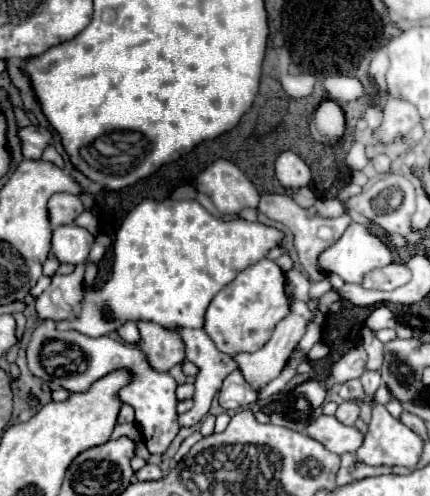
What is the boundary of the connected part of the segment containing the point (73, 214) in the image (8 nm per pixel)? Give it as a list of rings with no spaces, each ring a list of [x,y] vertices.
[[[54,194],[48,202],[48,214],[54,226],[74,224],[74,220],[82,214],[82,210],[84,204],[76,194]]]

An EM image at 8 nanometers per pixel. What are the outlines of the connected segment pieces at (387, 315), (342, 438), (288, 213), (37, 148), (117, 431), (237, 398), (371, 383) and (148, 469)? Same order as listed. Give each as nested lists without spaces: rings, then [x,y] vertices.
[[[380,306],[376,308],[368,318],[366,318],[366,326],[376,332],[380,328],[394,328],[396,326],[396,318],[394,314],[388,310],[388,306]]]
[[[318,416],[312,418],[306,426],[306,434],[318,440],[324,448],[334,454],[356,454],[356,450],[364,442],[364,434],[356,426],[346,426],[338,422],[336,416]]]
[[[262,194],[260,196],[260,204],[258,204],[258,210],[264,212],[268,218],[276,220],[276,222],[282,222],[284,226],[288,226],[294,234],[294,246],[298,250],[298,260],[300,260],[300,266],[302,270],[308,274],[308,278],[312,282],[318,282],[320,278],[324,278],[324,272],[320,272],[320,266],[318,266],[318,256],[324,248],[328,248],[328,244],[334,244],[342,232],[348,228],[350,224],[350,216],[344,214],[340,218],[332,218],[332,220],[326,220],[326,218],[320,218],[312,212],[310,216],[310,210],[304,210],[300,208],[290,196],[286,194]]]
[[[40,126],[22,128],[20,138],[22,138],[24,158],[30,158],[30,160],[40,160],[44,148],[52,144],[52,132],[46,128],[40,128]]]
[[[135,423],[117,424],[111,434],[111,439],[117,439],[122,436],[128,437],[134,442],[142,439],[141,432]]]
[[[240,370],[232,372],[232,376],[228,376],[218,392],[218,402],[224,410],[238,410],[250,402],[254,402],[258,398],[256,392],[252,392],[252,388],[248,388],[248,384],[244,382],[244,378],[240,376]]]
[[[366,370],[366,372],[362,374],[360,382],[362,382],[362,386],[364,386],[364,392],[366,392],[368,396],[374,396],[374,392],[376,392],[378,386],[380,386],[380,374]]]
[[[146,464],[136,476],[138,476],[138,480],[162,480],[164,478],[164,472],[160,470],[160,466]]]

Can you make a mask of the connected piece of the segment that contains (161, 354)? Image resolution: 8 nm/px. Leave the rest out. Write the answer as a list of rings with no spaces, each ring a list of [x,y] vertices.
[[[138,320],[140,330],[140,350],[146,354],[146,360],[152,370],[168,372],[172,366],[184,362],[184,344],[180,344],[180,336],[162,328],[160,324]]]

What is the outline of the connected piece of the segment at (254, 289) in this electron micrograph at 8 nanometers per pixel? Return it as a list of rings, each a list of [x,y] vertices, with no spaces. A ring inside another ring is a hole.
[[[262,258],[242,270],[232,284],[220,290],[210,302],[204,318],[204,332],[220,348],[236,356],[240,352],[256,352],[272,336],[274,326],[290,314],[290,298],[286,294],[286,274],[268,258]]]

